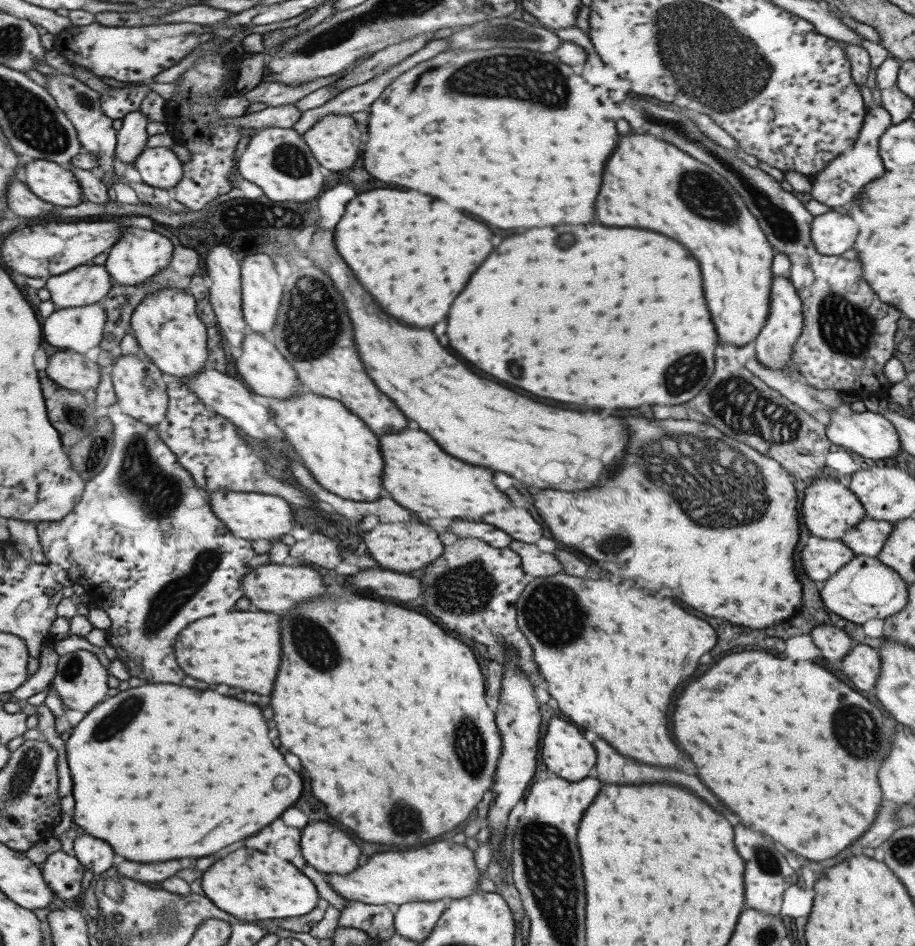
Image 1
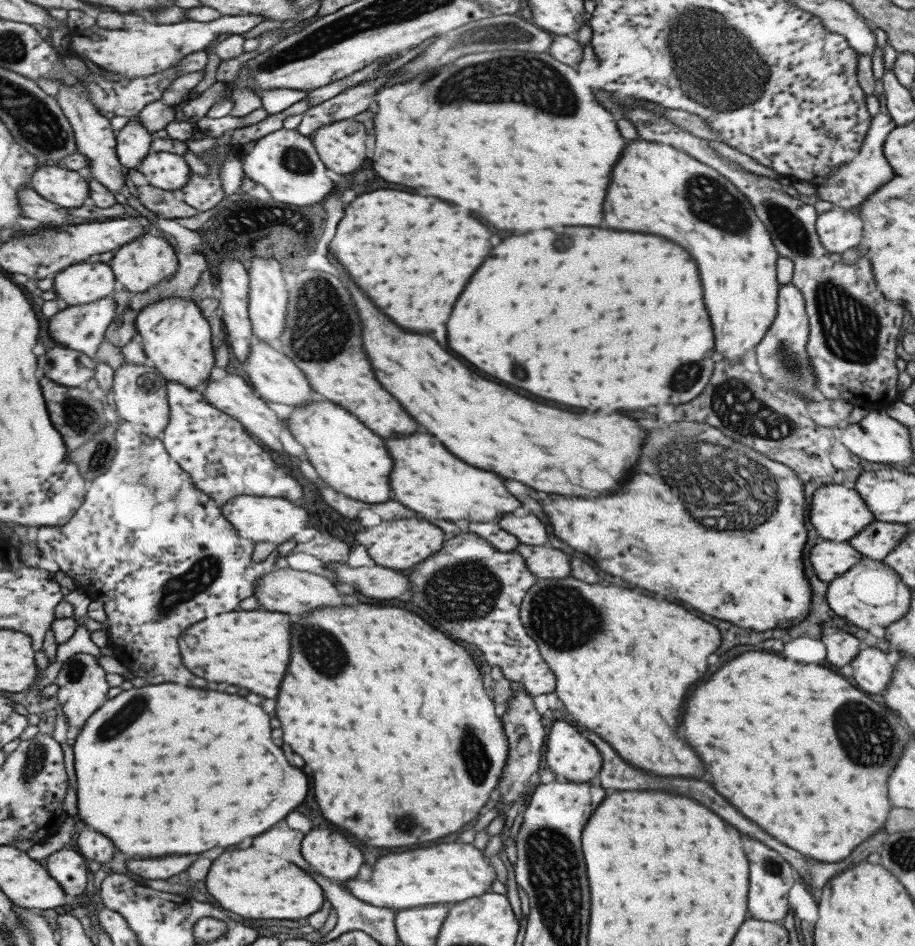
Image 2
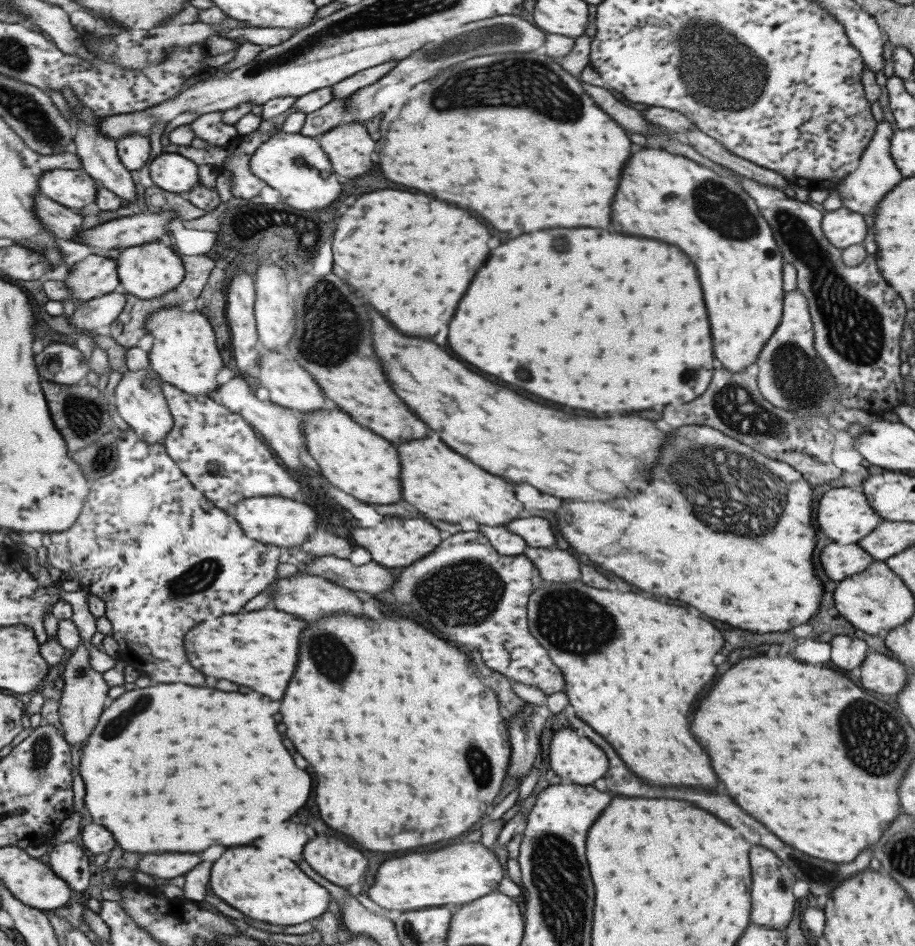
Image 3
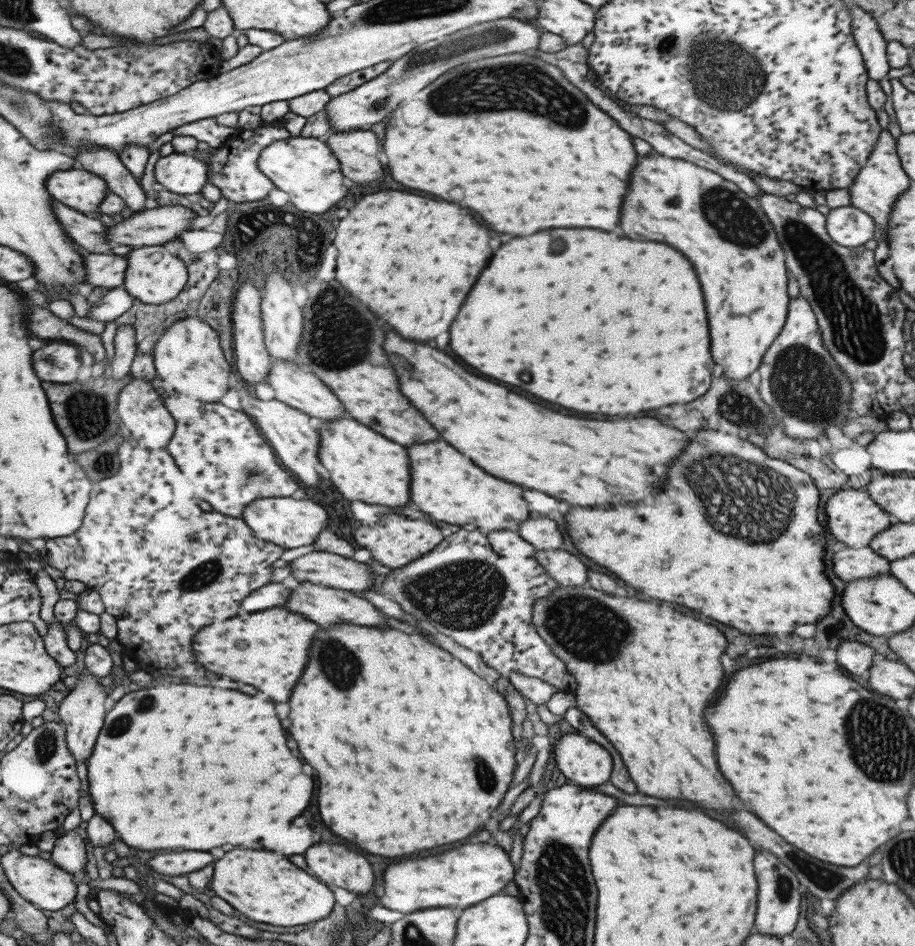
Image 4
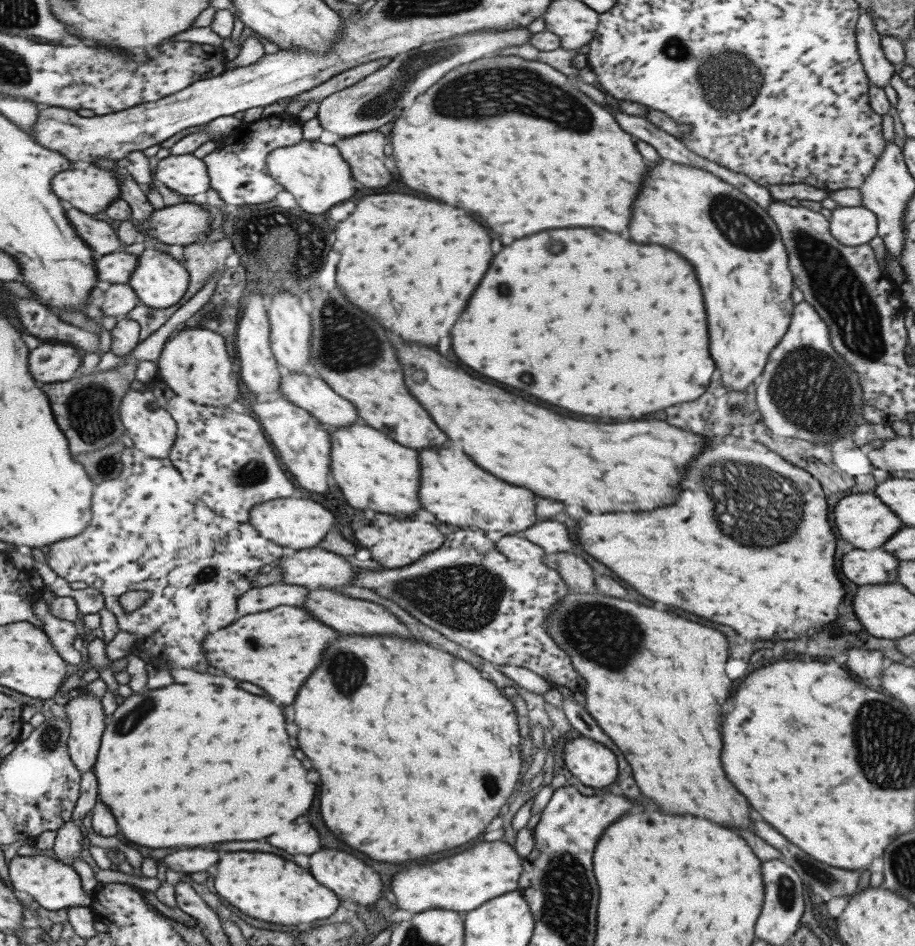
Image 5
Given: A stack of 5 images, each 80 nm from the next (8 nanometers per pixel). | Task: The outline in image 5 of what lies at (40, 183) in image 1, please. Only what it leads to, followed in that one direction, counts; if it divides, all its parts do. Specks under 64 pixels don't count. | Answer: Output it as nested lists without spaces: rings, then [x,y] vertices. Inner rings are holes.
[[[92,164],[84,170],[67,170],[57,174],[53,188],[61,200],[71,202],[75,208],[93,215],[103,212],[122,195],[120,180],[114,170]]]

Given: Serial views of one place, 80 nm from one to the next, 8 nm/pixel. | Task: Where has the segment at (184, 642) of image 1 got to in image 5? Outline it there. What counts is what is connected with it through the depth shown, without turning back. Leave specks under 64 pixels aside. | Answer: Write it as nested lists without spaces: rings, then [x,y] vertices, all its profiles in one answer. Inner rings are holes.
[[[279,606],[242,616],[237,624],[209,636],[209,644],[205,644],[209,664],[225,672],[231,668],[233,678],[253,682],[283,704],[293,704],[299,688],[319,666],[323,650],[337,636],[335,630],[313,618],[312,612],[302,606]]]

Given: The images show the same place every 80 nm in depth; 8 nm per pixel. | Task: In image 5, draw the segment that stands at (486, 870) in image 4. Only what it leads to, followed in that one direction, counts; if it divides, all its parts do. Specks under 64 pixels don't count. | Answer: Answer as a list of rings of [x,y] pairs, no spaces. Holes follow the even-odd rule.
[[[481,842],[449,858],[431,864],[407,864],[407,868],[393,874],[389,890],[396,908],[420,913],[431,909],[458,912],[472,911],[487,900],[519,888],[522,858],[513,846],[503,842]]]

